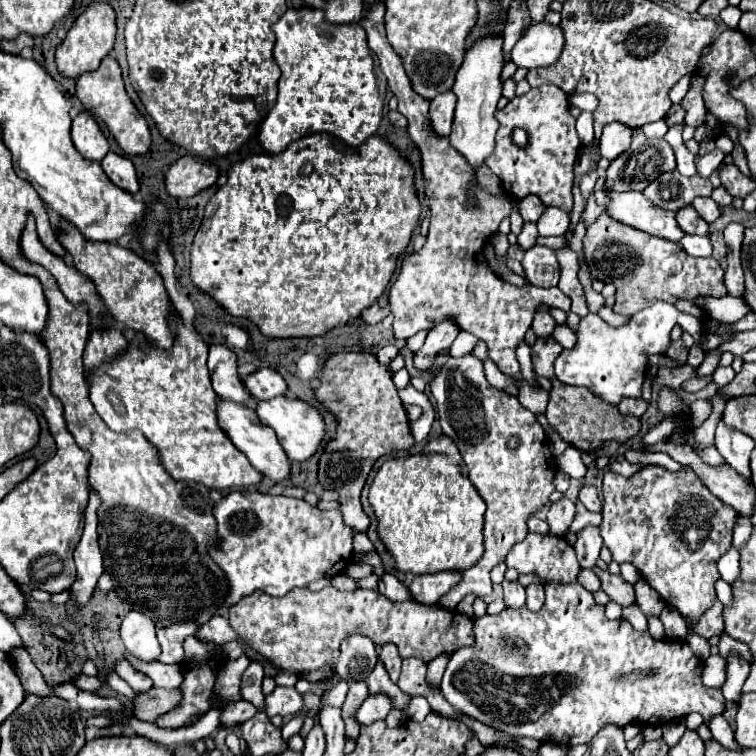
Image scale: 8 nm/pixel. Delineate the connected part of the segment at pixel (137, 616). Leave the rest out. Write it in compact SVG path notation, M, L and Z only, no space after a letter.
M130 611L120 627L120 637L130 653L142 661L156 661L160 655L160 643L156 639L154 621L138 611Z

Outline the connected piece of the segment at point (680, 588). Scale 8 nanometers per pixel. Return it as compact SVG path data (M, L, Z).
M648 465L632 477L606 471L602 495L604 521L600 525L600 535L604 545L610 549L612 559L616 563L632 563L664 603L678 609L688 625L694 625L716 599L714 581L720 577L716 561L732 545L732 529L738 513L714 497L690 467L684 467L680 473L672 473L660 465Z

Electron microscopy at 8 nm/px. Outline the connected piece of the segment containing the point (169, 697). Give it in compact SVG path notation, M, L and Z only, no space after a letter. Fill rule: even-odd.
M152 687L146 693L138 693L132 701L132 713L136 719L142 721L156 721L162 713L174 709L174 705L178 705L180 701L180 691L178 689L156 689Z

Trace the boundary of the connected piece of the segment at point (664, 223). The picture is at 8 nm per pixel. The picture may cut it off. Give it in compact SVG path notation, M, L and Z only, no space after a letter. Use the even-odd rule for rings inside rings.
M597 169L599 178L594 191L596 191L596 201L606 205L606 211L630 225L630 227L636 227L640 231L646 231L650 235L656 235L656 237L662 237L662 239L668 239L668 241L680 241L684 237L682 229L678 227L676 219L674 219L674 213L668 211L668 209L660 209L656 205L652 205L650 201L646 201L642 197L642 193L638 191L630 191L630 193L610 193L610 195L604 195L606 171Z

